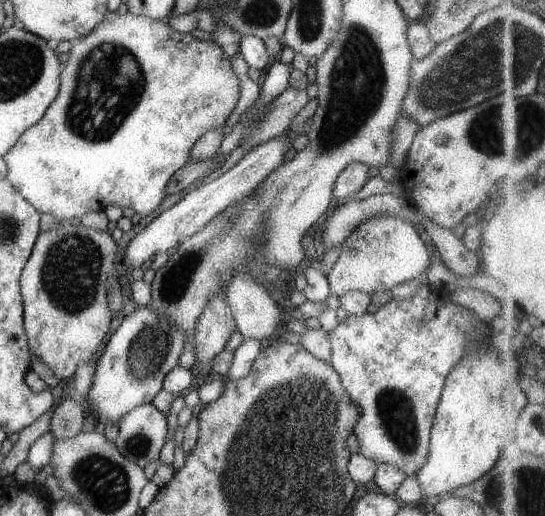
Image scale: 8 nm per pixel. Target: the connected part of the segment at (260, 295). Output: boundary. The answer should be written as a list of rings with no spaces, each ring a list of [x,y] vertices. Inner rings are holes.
[[[246,271],[233,274],[224,289],[224,302],[228,304],[235,329],[240,332],[243,340],[273,340],[275,335],[279,333],[281,315],[278,298]]]

